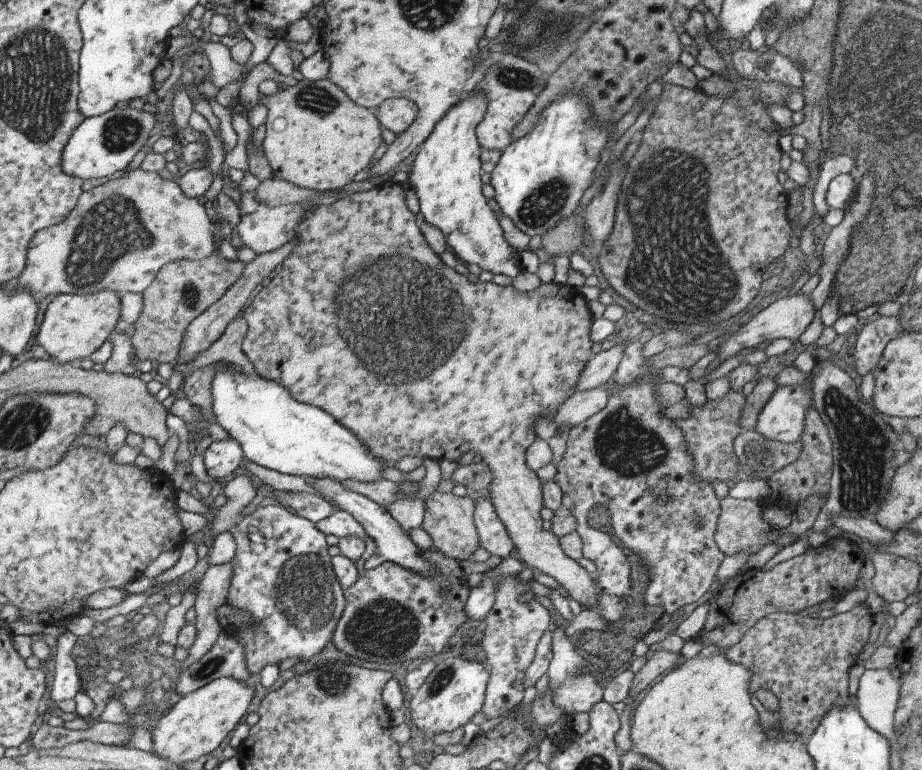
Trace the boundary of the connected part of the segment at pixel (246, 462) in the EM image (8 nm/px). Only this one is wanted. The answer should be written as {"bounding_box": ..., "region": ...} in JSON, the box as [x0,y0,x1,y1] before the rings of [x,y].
{"bounding_box":[241,458,345,511],"region":[[[244,458],[241,467],[242,470],[250,473],[258,483],[271,486],[276,491],[293,491],[295,493],[309,493],[316,494],[316,496],[326,500],[330,505],[335,508],[335,511],[345,511],[342,506],[338,506],[336,502],[328,500],[324,494],[316,490],[313,486],[310,486],[305,478],[301,476],[294,476],[294,474],[284,474],[277,470],[270,470],[264,466],[260,466],[252,460]]]}

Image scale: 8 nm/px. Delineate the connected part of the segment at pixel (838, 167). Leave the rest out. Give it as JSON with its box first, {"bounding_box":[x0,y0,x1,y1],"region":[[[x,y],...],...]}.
{"bounding_box":[813,154,856,218],"region":[[[839,154],[828,159],[822,164],[818,182],[813,192],[815,201],[815,211],[819,212],[824,218],[831,209],[827,205],[827,192],[831,180],[841,174],[852,175],[856,168],[856,155]]]}

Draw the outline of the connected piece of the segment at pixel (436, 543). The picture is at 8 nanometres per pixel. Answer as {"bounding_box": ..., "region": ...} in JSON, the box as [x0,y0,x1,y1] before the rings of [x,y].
{"bounding_box":[421,492,479,562],"region":[[[434,492],[427,499],[426,512],[421,528],[424,528],[428,536],[432,538],[432,551],[440,553],[449,559],[461,562],[474,554],[479,543],[479,534],[474,522],[475,502],[470,497],[464,498],[453,496],[451,493]]]}

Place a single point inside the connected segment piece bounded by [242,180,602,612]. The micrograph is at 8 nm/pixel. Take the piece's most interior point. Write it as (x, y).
(515, 356)

